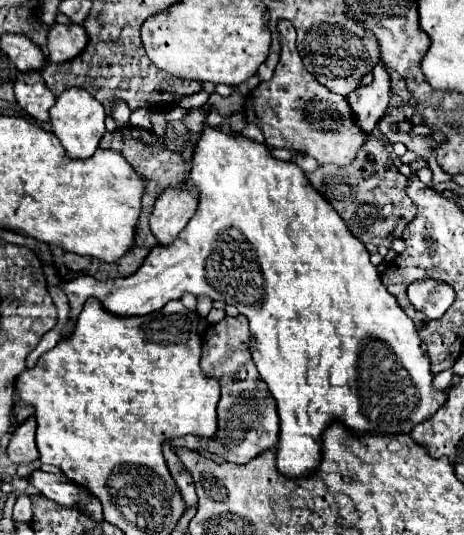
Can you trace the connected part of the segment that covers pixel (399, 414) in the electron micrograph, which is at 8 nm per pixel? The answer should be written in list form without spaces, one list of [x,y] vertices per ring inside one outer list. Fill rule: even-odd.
[[[222,124],[220,132],[206,126],[200,142],[196,144],[194,158],[192,158],[192,170],[186,178],[188,178],[186,182],[190,186],[196,186],[200,190],[200,204],[198,204],[196,214],[190,218],[188,226],[178,234],[178,238],[172,244],[154,246],[150,250],[148,258],[144,260],[144,264],[136,270],[136,274],[132,274],[128,278],[94,280],[92,276],[80,276],[80,278],[76,278],[68,284],[60,284],[62,290],[66,292],[68,304],[70,304],[68,322],[60,330],[60,338],[66,340],[72,334],[72,330],[76,326],[76,316],[80,314],[80,310],[82,310],[82,306],[88,298],[96,298],[104,306],[104,310],[112,312],[114,316],[146,316],[150,312],[158,312],[166,302],[180,300],[180,296],[184,292],[190,292],[194,296],[208,296],[212,300],[222,300],[224,304],[236,306],[238,312],[242,316],[246,316],[248,322],[250,322],[252,358],[254,358],[256,368],[258,368],[262,380],[268,384],[268,390],[274,396],[276,406],[278,406],[278,418],[280,418],[280,434],[278,436],[280,438],[278,438],[278,446],[276,446],[276,470],[286,478],[306,478],[308,474],[312,474],[318,468],[316,464],[320,464],[322,434],[334,422],[342,422],[354,434],[388,434],[388,436],[394,436],[394,434],[410,434],[414,430],[414,426],[418,426],[420,422],[428,420],[430,416],[434,416],[438,412],[438,408],[448,400],[448,390],[436,390],[434,388],[434,382],[432,382],[434,376],[430,372],[430,360],[426,356],[426,344],[420,340],[420,336],[414,328],[414,322],[400,310],[396,298],[392,298],[392,294],[380,282],[378,270],[376,270],[376,266],[372,266],[370,254],[366,252],[364,244],[358,238],[352,238],[352,234],[348,234],[348,230],[344,226],[344,220],[336,214],[336,210],[332,210],[332,206],[328,206],[328,202],[324,202],[324,198],[320,198],[320,194],[316,194],[316,190],[312,190],[312,186],[308,186],[308,180],[304,178],[304,172],[294,162],[274,160],[264,144],[256,144],[256,142],[244,138],[244,136],[232,136],[228,124]],[[232,230],[240,232],[244,238],[232,238]]]

